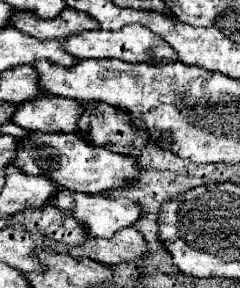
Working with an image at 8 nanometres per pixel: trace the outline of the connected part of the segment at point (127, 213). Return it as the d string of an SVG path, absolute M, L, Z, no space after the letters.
M60 193L54 201L64 213L70 213L84 227L88 227L92 237L114 237L114 233L132 227L142 215L144 209L130 199L106 199L100 195L86 193Z

